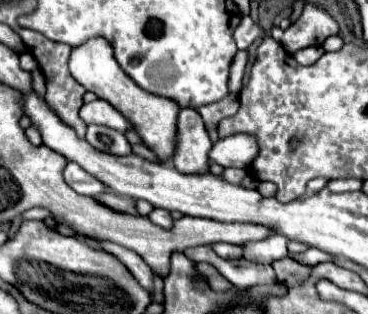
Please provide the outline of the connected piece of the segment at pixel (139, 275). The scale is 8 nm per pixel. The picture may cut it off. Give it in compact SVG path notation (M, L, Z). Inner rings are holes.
M101 242L103 250L117 256L133 274L133 278L145 288L145 290L153 290L153 270L149 270L149 264L133 250L127 250L123 246L117 246L113 242Z

